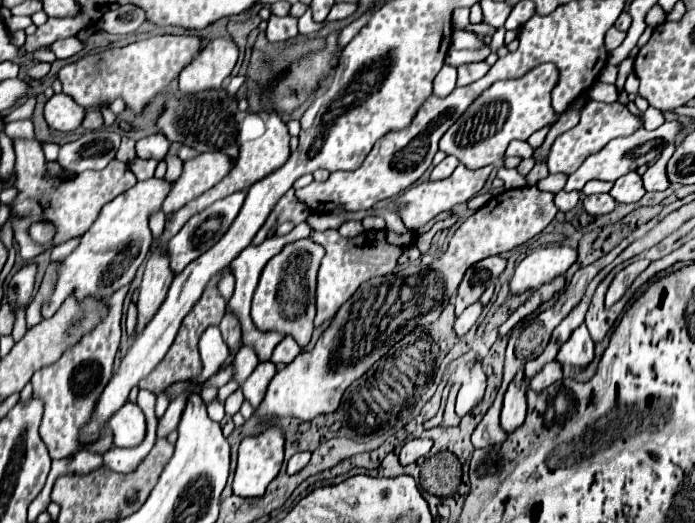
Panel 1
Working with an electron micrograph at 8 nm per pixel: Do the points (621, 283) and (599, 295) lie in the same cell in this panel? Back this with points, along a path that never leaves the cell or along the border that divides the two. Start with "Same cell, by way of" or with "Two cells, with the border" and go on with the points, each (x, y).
Two cells, with the border (609, 309), (605, 306), (606, 292), (610, 284), (612, 284), (614, 276), (628, 265)

